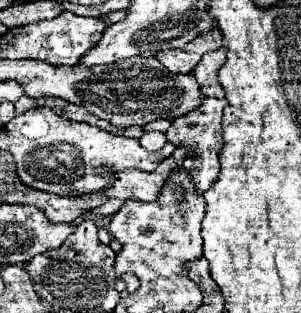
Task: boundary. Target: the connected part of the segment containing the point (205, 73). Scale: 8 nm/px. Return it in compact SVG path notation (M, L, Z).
M223 46L215 52L207 52L199 64L195 66L193 74L195 78L199 80L199 86L201 86L201 92L205 96L215 96L215 98L225 98L225 92L217 80L217 74L219 74L219 68L223 66L223 60L225 60L225 52L223 52Z

